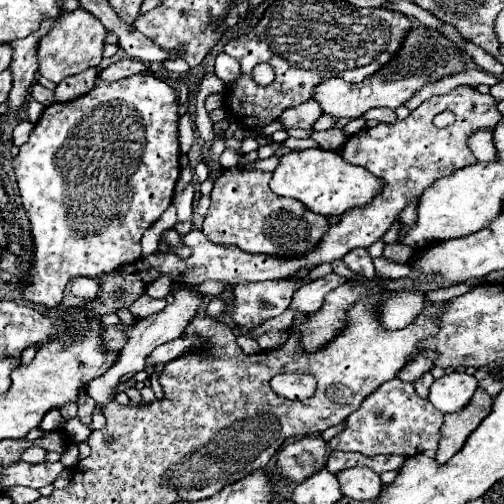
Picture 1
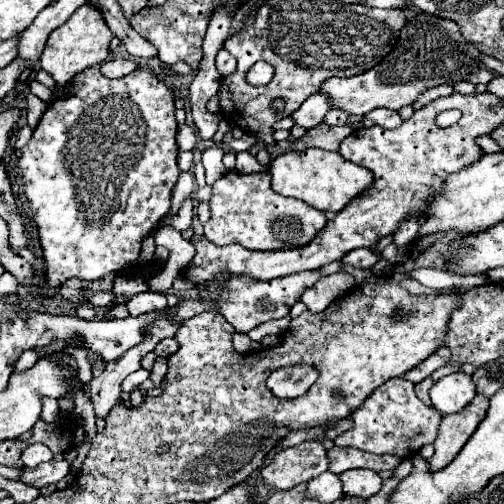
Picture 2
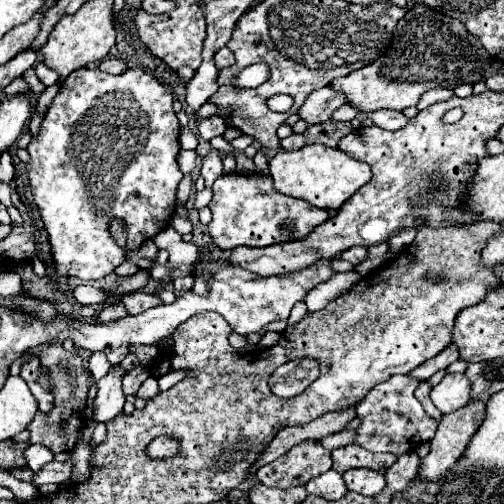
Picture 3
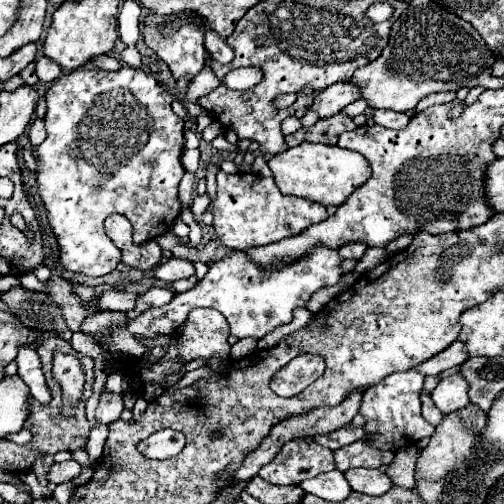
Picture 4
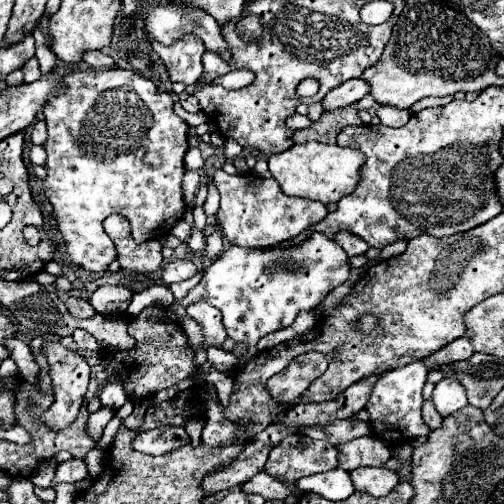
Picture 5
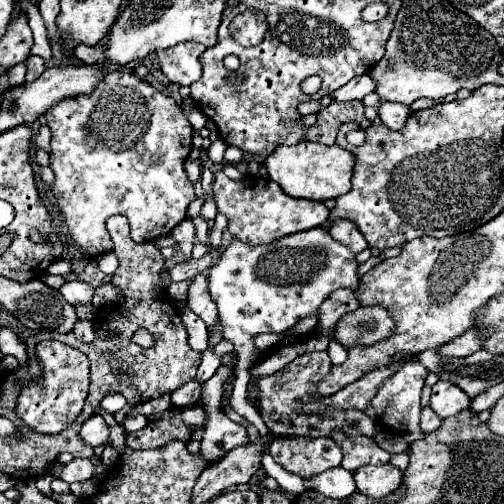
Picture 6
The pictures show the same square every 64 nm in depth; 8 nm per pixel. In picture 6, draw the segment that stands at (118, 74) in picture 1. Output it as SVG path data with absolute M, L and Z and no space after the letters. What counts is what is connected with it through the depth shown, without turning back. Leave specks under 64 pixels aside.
M80 44L80 48L76 48L76 58L82 60L84 64L100 64L100 62L106 60L104 50L100 46L90 48L90 46L84 46L84 44Z

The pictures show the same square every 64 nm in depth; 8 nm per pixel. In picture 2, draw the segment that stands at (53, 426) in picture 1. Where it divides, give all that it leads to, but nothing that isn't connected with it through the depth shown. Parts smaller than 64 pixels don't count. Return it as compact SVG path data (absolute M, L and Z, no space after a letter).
M44 400L44 408L42 408L42 420L46 424L52 424L56 422L60 416L60 408L58 408L58 402L56 400Z

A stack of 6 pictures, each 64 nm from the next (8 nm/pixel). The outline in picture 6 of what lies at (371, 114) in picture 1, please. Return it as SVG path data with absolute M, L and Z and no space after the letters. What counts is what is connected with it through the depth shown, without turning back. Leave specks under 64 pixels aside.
M382 102L378 106L378 116L380 120L390 128L390 130L400 130L408 116L410 116L410 108L402 106L402 104L392 104L392 102Z

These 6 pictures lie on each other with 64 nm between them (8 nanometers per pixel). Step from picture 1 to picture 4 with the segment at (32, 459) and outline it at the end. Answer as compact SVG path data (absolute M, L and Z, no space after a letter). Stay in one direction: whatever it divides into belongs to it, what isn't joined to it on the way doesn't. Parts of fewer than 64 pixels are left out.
M42 454L42 456L38 456L38 458L36 458L36 462L32 464L32 470L34 470L34 474L38 476L38 480L40 480L40 484L42 484L42 486L46 486L46 484L48 484L48 482L46 482L46 472L50 470L52 462L54 462L54 460L52 460L52 454L46 454L46 456Z

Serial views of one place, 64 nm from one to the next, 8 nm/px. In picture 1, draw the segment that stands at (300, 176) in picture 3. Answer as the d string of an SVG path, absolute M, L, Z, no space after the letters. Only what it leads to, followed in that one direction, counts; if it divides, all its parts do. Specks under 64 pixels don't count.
M304 150L288 152L280 158L278 168L272 174L270 188L278 196L288 196L300 200L316 214L324 216L342 216L348 210L362 208L370 204L384 188L384 180L376 178L362 166L348 164L340 154L332 150Z

